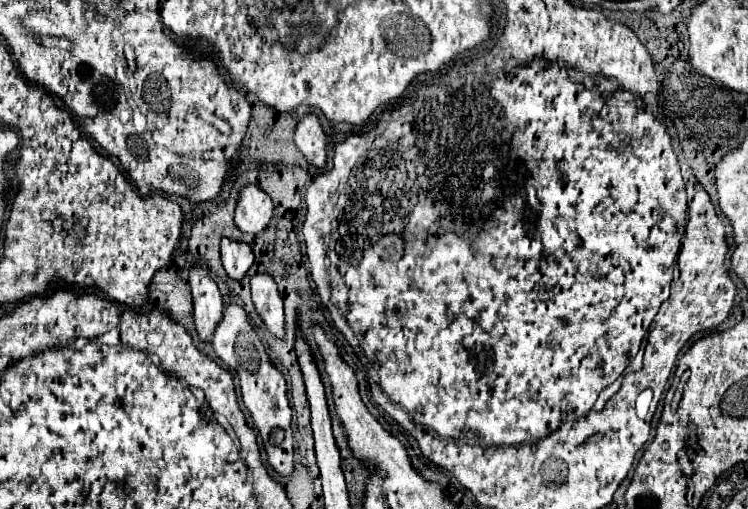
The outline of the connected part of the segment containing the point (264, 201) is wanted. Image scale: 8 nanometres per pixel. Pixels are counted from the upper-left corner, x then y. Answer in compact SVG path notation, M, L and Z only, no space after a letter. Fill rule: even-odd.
M246 185L238 191L234 221L244 233L258 235L272 219L272 201L258 185Z

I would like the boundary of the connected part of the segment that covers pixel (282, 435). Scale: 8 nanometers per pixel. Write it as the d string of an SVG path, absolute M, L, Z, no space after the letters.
M236 303L224 305L222 321L216 325L216 335L212 339L216 357L224 361L240 377L240 393L246 409L252 415L252 421L264 441L264 449L268 455L268 463L282 477L290 477L294 469L294 453L292 453L292 409L286 397L286 381L280 369L276 369L256 335L244 307Z

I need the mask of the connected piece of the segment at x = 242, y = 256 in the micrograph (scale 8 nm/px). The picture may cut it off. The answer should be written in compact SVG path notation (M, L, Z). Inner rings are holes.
M222 237L220 253L222 253L222 265L232 279L242 279L250 269L250 265L254 263L252 247L244 241Z

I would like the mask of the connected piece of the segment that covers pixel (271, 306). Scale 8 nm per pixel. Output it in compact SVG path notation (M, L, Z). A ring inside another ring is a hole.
M256 271L250 277L252 287L252 301L256 305L258 315L266 323L266 327L276 335L284 337L284 311L282 311L282 297L278 295L276 281L268 273Z

